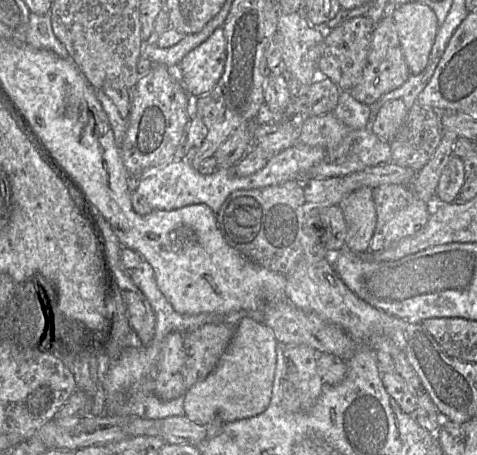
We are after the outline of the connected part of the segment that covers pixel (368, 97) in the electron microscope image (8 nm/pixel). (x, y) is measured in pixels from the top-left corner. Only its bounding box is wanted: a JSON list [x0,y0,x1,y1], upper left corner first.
[349,16,410,106]

